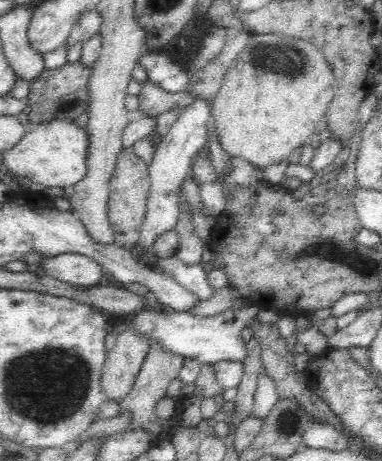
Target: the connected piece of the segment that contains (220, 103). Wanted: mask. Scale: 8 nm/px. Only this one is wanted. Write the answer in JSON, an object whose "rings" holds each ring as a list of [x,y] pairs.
{"rings":[[[251,34],[247,46],[227,69],[222,86],[213,100],[212,119],[222,150],[231,157],[241,157],[258,169],[286,161],[300,147],[310,142],[320,122],[325,119],[336,92],[332,68],[315,45],[278,34]]]}

